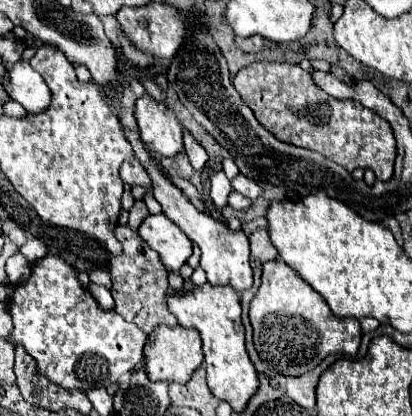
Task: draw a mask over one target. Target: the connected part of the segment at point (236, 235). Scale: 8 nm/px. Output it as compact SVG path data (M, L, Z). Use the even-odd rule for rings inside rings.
M125 88L125 98L121 98L121 106L117 106L117 110L113 110L113 112L121 120L125 136L131 142L135 156L139 156L139 162L143 164L143 168L151 176L153 196L163 206L163 214L169 216L185 232L185 236L201 248L201 268L207 274L207 282L227 284L237 292L251 288L253 272L251 272L251 266L249 266L249 240L247 240L245 232L243 230L229 230L223 222L217 222L215 218L199 212L189 202L189 198L165 178L165 174L155 166L151 154L145 150L145 144L139 140L139 130L137 130L137 122L135 122L135 116L133 116L133 108L135 108L135 94L129 88Z

